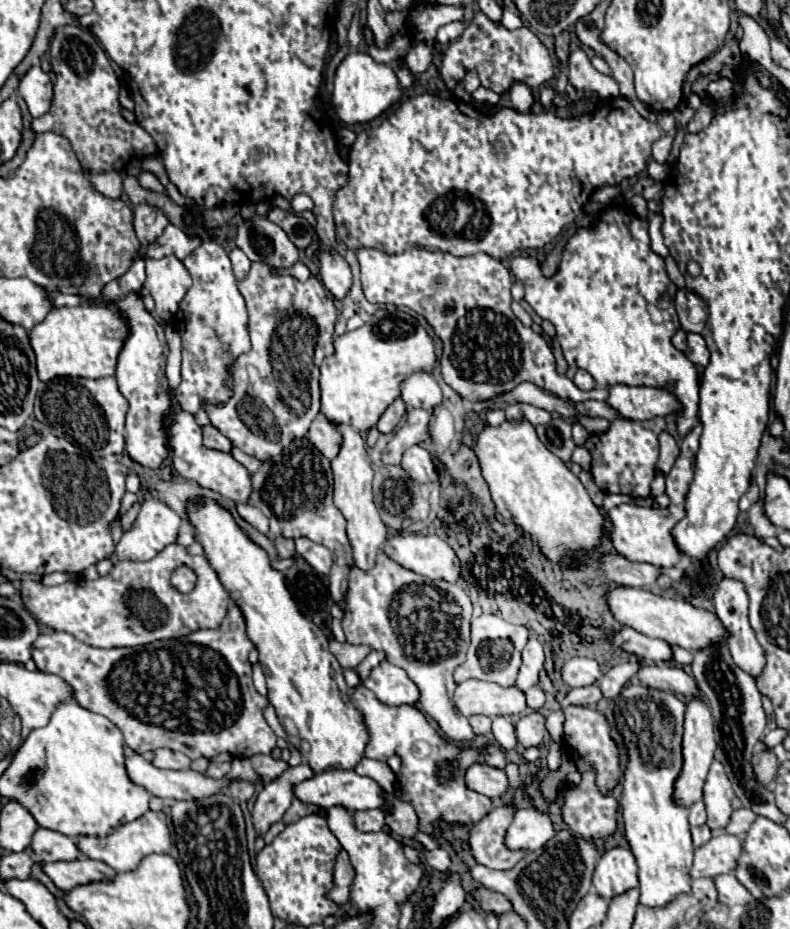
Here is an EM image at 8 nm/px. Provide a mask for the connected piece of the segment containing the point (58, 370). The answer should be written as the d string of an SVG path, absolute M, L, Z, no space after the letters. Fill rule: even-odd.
M81 304L77 308L55 308L31 332L31 346L37 356L37 372L43 382L55 376L103 378L115 376L117 354L129 336L129 324L117 306Z

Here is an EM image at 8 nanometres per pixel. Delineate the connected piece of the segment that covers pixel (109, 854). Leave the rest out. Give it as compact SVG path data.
M149 810L141 818L119 826L113 834L109 834L105 838L79 836L77 846L87 858L105 862L115 872L129 872L129 870L135 870L141 864L141 858L145 858L149 854L169 854L169 850L171 850L171 832L169 832L165 812L151 812Z

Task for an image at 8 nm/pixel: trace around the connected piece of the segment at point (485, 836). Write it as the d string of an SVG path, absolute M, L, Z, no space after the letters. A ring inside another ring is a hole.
M503 804L499 808L493 808L469 830L467 844L475 862L495 870L507 870L527 854L527 850L509 850L505 846L505 834L513 822L515 812L517 808L513 804Z

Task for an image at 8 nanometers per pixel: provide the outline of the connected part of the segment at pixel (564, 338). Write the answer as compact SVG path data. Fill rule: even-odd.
M601 210L599 218L589 228L577 228L577 232L567 240L561 252L561 264L551 278L543 276L539 262L533 256L515 256L511 260L511 272L523 282L527 304L537 312L537 316L555 326L555 338L561 344L563 356L569 364L575 362L577 368L587 370L599 386L669 386L669 390L683 404L683 410L677 412L677 430L685 436L697 422L699 378L693 362L689 362L687 356L671 344L671 336L679 330L679 318L675 312L677 286L667 278L663 258L651 250L647 226L647 220L631 210ZM647 302L661 308L665 318L663 324L653 324L645 308Z

